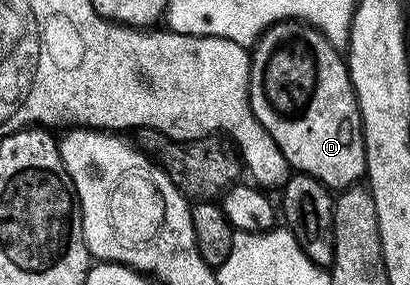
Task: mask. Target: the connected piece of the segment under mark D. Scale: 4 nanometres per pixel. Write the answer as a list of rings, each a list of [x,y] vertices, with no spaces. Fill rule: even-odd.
[[[282,20],[278,24],[271,24],[259,36],[258,43],[253,45],[250,58],[250,109],[256,122],[260,122],[260,126],[264,126],[264,130],[268,130],[268,134],[272,134],[272,142],[276,142],[276,146],[280,146],[280,154],[284,154],[284,158],[290,163],[294,172],[308,174],[331,190],[341,190],[357,185],[365,177],[366,139],[362,137],[362,115],[358,109],[358,99],[354,97],[354,83],[350,80],[350,70],[343,53],[335,48],[330,39],[317,28],[311,28],[305,22]]]

